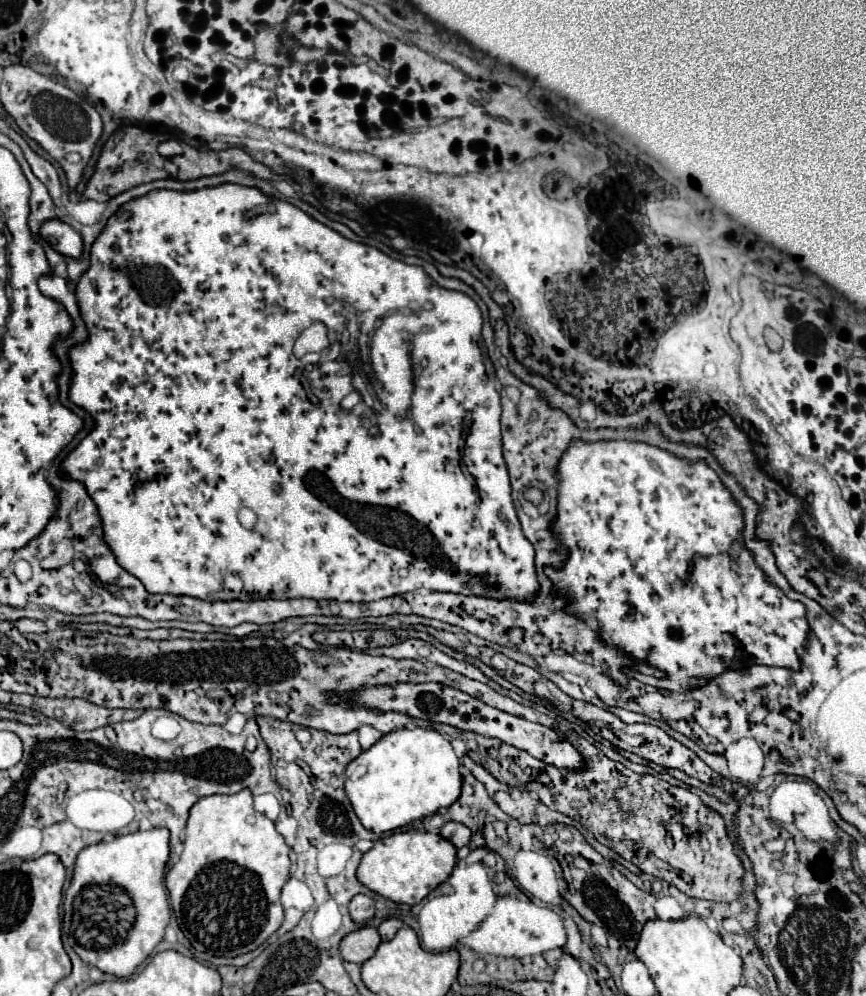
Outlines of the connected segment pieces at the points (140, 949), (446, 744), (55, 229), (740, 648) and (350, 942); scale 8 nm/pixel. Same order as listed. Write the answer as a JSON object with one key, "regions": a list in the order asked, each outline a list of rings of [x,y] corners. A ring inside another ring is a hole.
{"regions":[[[[154,828],[86,846],[64,894],[64,934],[76,954],[102,972],[128,978],[150,956],[171,918],[164,870],[170,832]]],[[[398,728],[384,734],[346,768],[346,796],[364,828],[380,834],[450,806],[460,796],[460,762],[448,738],[432,728]]],[[[46,220],[40,226],[40,236],[60,254],[78,258],[82,254],[80,234],[62,220]]],[[[576,438],[572,440],[572,446],[568,446],[568,450],[562,454],[556,466],[556,478],[560,478],[558,512],[550,524],[550,530],[556,536],[556,540],[568,550],[568,558],[564,560],[562,568],[546,566],[544,572],[554,584],[554,592],[558,596],[568,598],[568,604],[564,606],[568,614],[580,614],[584,622],[590,618],[596,618],[600,638],[604,638],[604,642],[612,642],[612,646],[620,646],[620,650],[624,650],[624,654],[628,654],[632,662],[648,662],[648,666],[658,668],[666,674],[664,678],[652,678],[652,676],[636,674],[636,670],[632,670],[632,678],[644,684],[650,684],[654,688],[660,688],[660,690],[678,692],[680,688],[694,690],[696,686],[704,686],[704,682],[718,678],[724,670],[748,670],[754,664],[800,670],[800,656],[796,650],[808,646],[806,606],[798,600],[790,600],[776,584],[768,582],[768,576],[764,574],[764,570],[760,570],[760,566],[754,560],[754,554],[744,546],[744,536],[742,536],[744,510],[742,506],[734,500],[732,492],[726,488],[720,476],[704,460],[688,462],[686,458],[676,458],[672,452],[662,450],[658,446],[650,446],[646,442],[634,442],[634,440],[584,442]],[[682,488],[686,488],[688,494],[682,494]]],[[[360,926],[358,930],[348,932],[340,942],[340,956],[348,962],[362,964],[374,956],[380,944],[380,934],[374,926]]]]}

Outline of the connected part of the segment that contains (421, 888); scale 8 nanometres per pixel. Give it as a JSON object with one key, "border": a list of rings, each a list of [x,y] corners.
{"border":[[[394,832],[386,838],[376,840],[374,848],[368,850],[358,866],[358,880],[380,896],[402,902],[418,904],[426,898],[438,884],[442,884],[456,866],[456,846],[430,832]]]}

